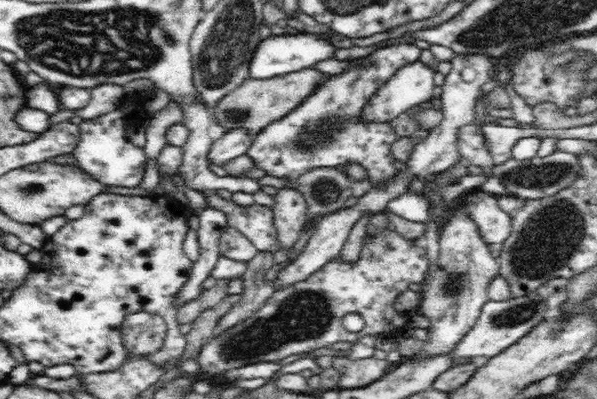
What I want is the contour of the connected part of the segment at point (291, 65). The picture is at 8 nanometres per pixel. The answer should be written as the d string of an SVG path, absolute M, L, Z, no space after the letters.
M289 31L281 35L271 35L268 39L263 39L255 48L251 62L249 62L249 76L257 80L265 80L274 76L289 74L289 72L297 72L301 68L309 68L314 66L321 60L333 58L335 46L331 46L327 40L317 38L313 34L301 34L297 36L293 31Z

